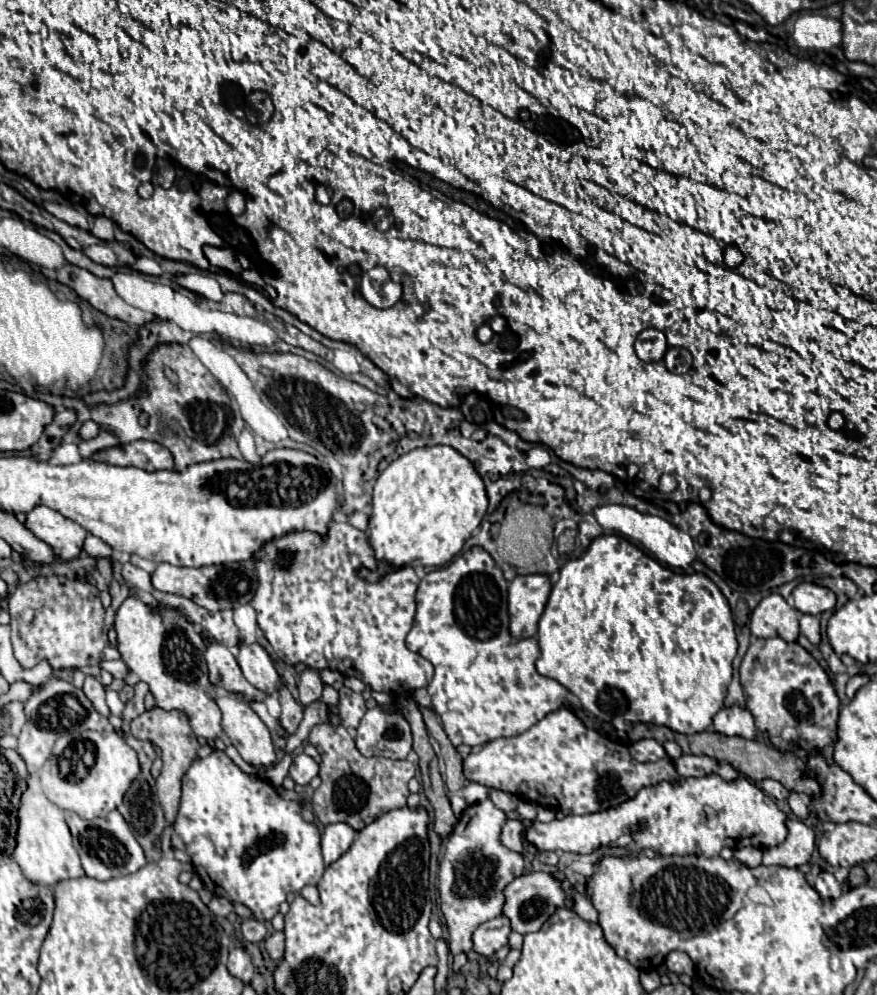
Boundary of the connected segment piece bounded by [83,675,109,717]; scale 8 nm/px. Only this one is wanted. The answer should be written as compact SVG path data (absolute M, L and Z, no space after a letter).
M87 675L85 679L85 685L83 685L83 693L87 695L87 699L93 703L93 707L103 715L103 717L109 717L109 707L105 703L105 689L101 685L101 681L93 675Z

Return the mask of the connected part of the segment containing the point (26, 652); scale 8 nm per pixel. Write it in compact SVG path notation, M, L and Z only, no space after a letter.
M63 575L37 577L19 585L9 597L9 615L13 653L21 667L31 669L45 657L53 669L81 669L93 665L109 671L115 679L125 679L127 665L123 661L103 659L105 609L95 585Z

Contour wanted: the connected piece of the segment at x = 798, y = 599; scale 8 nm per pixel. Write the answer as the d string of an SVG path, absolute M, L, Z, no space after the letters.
M799 583L791 593L791 605L809 615L819 615L823 611L835 609L835 593L817 583Z

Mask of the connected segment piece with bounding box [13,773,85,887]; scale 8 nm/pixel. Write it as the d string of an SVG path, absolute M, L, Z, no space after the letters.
M29 773L27 777L27 789L21 795L21 803L17 809L17 839L15 839L15 851L13 857L19 863L23 875L39 885L55 885L63 879L75 879L83 877L79 855L73 847L73 839L69 833L69 827L65 823L65 811L53 805L43 789L39 775Z

